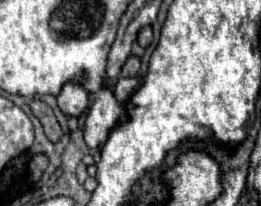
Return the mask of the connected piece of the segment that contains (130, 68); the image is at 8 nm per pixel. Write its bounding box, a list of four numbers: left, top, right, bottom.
[122,55,140,77]

